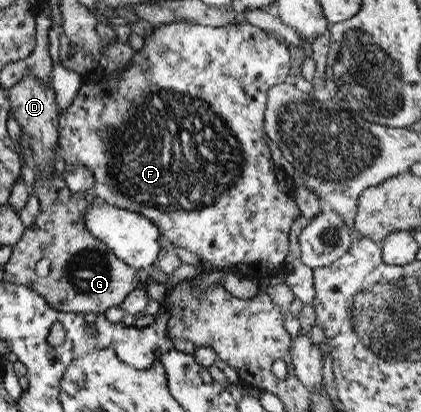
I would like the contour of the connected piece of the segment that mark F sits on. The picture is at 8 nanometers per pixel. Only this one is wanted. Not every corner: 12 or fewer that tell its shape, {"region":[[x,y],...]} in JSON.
{"region":[[156,25],[81,76],[54,155],[201,265],[267,278],[298,215],[265,145],[292,53]]}

